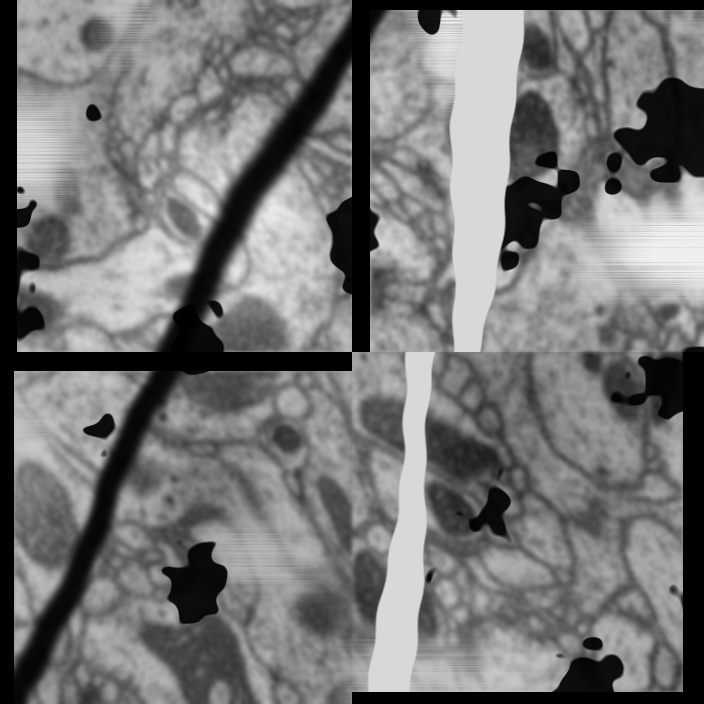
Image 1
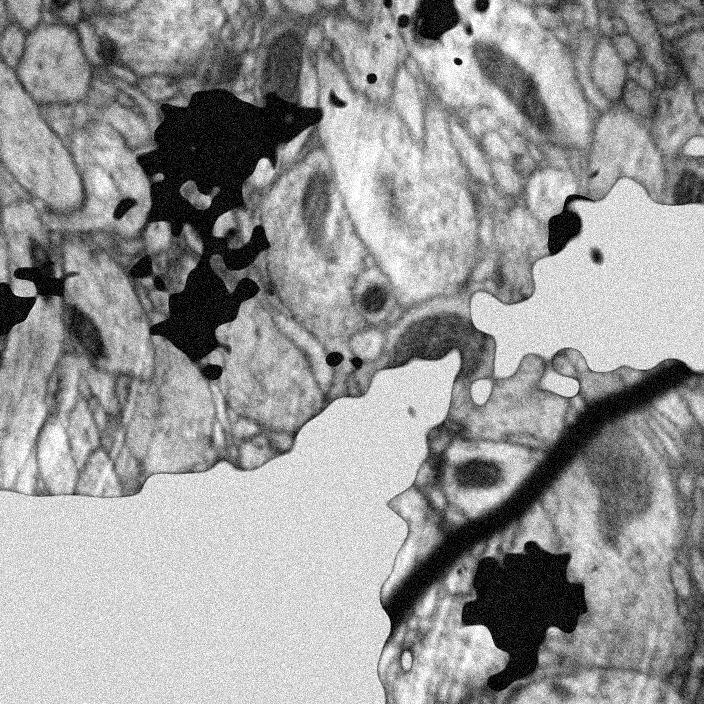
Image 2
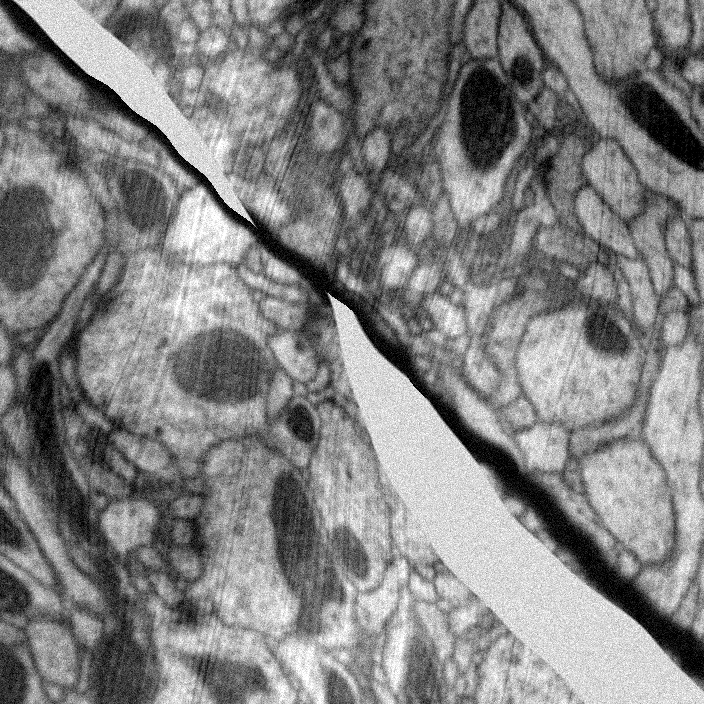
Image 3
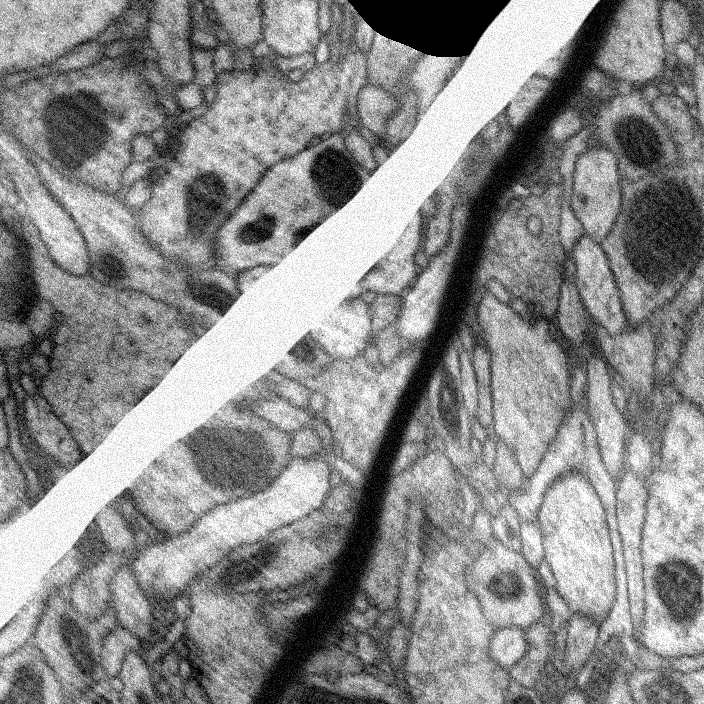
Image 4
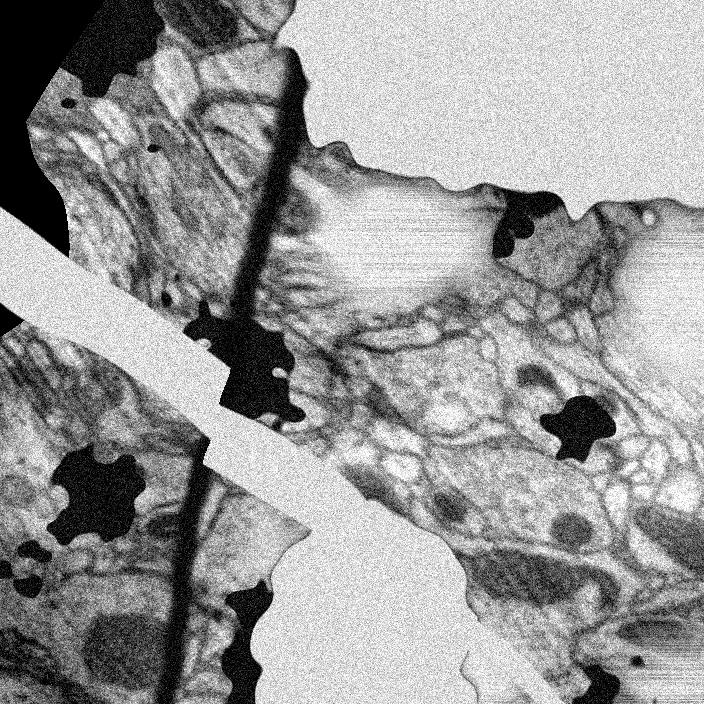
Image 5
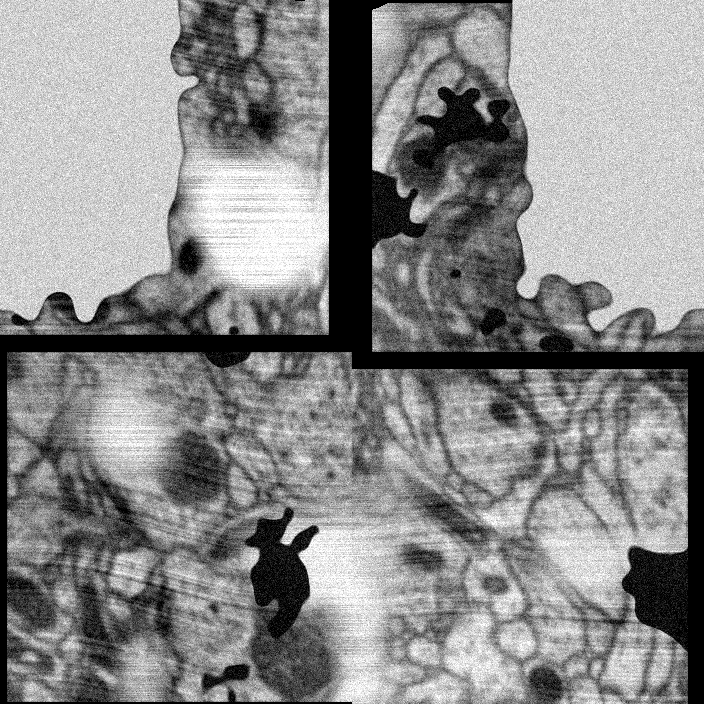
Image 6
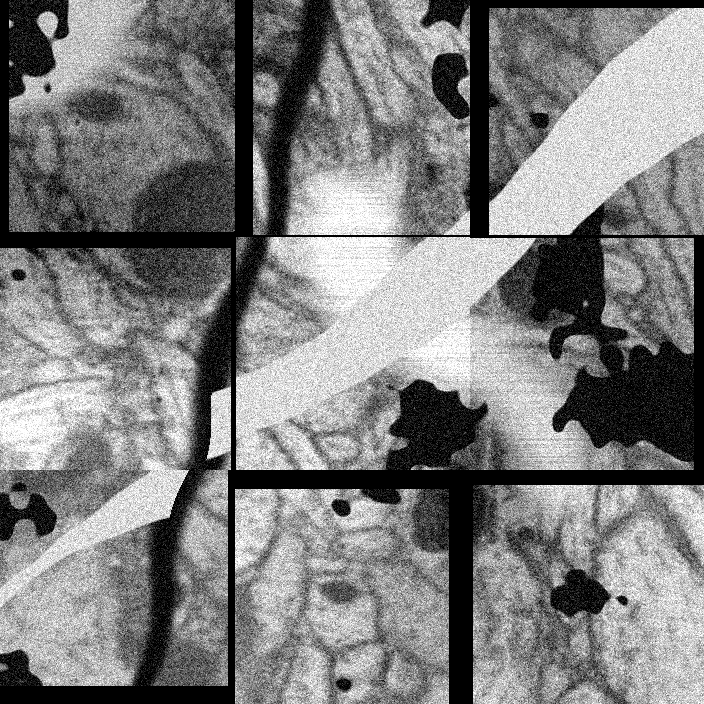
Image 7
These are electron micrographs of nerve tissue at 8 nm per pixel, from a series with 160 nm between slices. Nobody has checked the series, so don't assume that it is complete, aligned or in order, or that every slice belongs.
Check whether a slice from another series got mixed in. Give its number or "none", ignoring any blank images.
7

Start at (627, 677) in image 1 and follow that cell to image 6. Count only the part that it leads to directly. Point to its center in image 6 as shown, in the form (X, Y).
(625, 670)

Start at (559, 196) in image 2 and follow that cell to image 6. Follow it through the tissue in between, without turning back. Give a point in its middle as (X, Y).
(132, 566)

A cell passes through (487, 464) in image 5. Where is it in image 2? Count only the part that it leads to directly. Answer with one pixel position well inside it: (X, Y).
(308, 259)

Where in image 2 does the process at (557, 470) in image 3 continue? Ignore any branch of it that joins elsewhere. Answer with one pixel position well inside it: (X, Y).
(157, 233)

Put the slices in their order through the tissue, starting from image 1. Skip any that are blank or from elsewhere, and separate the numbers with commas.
1, 2, 5, 3, 6, 4

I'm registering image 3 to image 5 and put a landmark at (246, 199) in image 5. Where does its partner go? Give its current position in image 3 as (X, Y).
(458, 64)

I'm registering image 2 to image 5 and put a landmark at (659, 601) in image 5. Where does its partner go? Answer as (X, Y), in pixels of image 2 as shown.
(338, 41)

